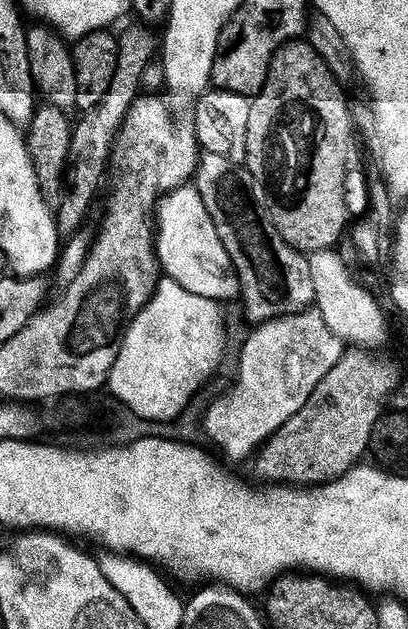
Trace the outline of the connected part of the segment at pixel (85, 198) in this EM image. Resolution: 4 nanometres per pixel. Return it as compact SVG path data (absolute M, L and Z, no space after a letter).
M134 22L131 28L126 28L118 36L118 53L116 54L116 71L112 74L112 82L108 82L108 90L96 106L85 109L79 120L75 119L70 133L70 158L66 161L66 178L62 190L62 198L56 204L56 219L58 235L67 238L78 228L83 227L86 211L98 192L102 182L102 174L107 173L108 163L114 150L114 141L118 131L122 129L124 118L128 114L134 99L140 94L138 88L142 84L142 75L150 64L150 59L156 56L156 36L149 32L149 27Z

